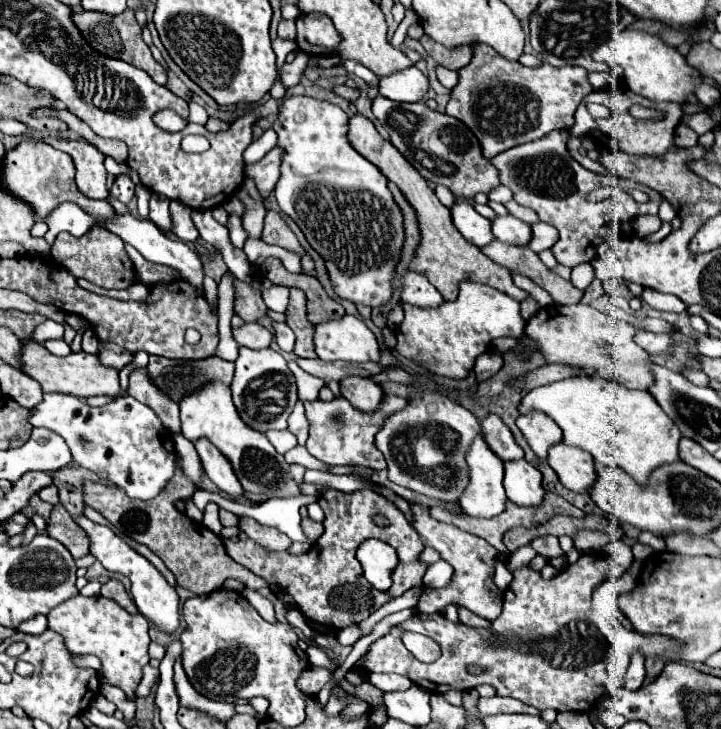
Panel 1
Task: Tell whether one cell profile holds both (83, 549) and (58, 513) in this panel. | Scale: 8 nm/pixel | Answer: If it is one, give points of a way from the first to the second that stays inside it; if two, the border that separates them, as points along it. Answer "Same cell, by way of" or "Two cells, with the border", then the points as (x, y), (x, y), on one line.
Same cell, by way of (74, 529)

